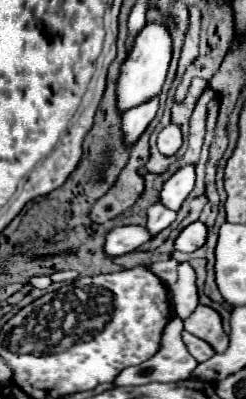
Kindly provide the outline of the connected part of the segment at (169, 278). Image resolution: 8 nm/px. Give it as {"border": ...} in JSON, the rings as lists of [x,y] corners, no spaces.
{"border":[[[170,259],[168,261],[160,261],[151,263],[148,265],[148,268],[159,278],[161,278],[162,282],[170,287],[171,285],[175,284],[178,279],[177,267],[179,262]]]}

